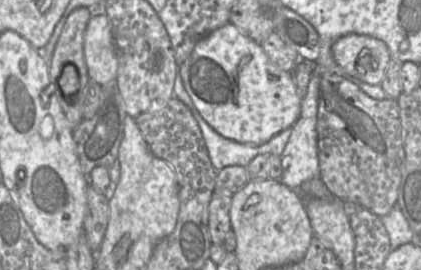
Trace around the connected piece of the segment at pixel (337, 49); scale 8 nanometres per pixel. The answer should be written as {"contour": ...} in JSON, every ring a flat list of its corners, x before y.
{"contour":[[348,34,332,45,335,62,350,76,370,85,380,85,389,61,386,44,376,38]]}

